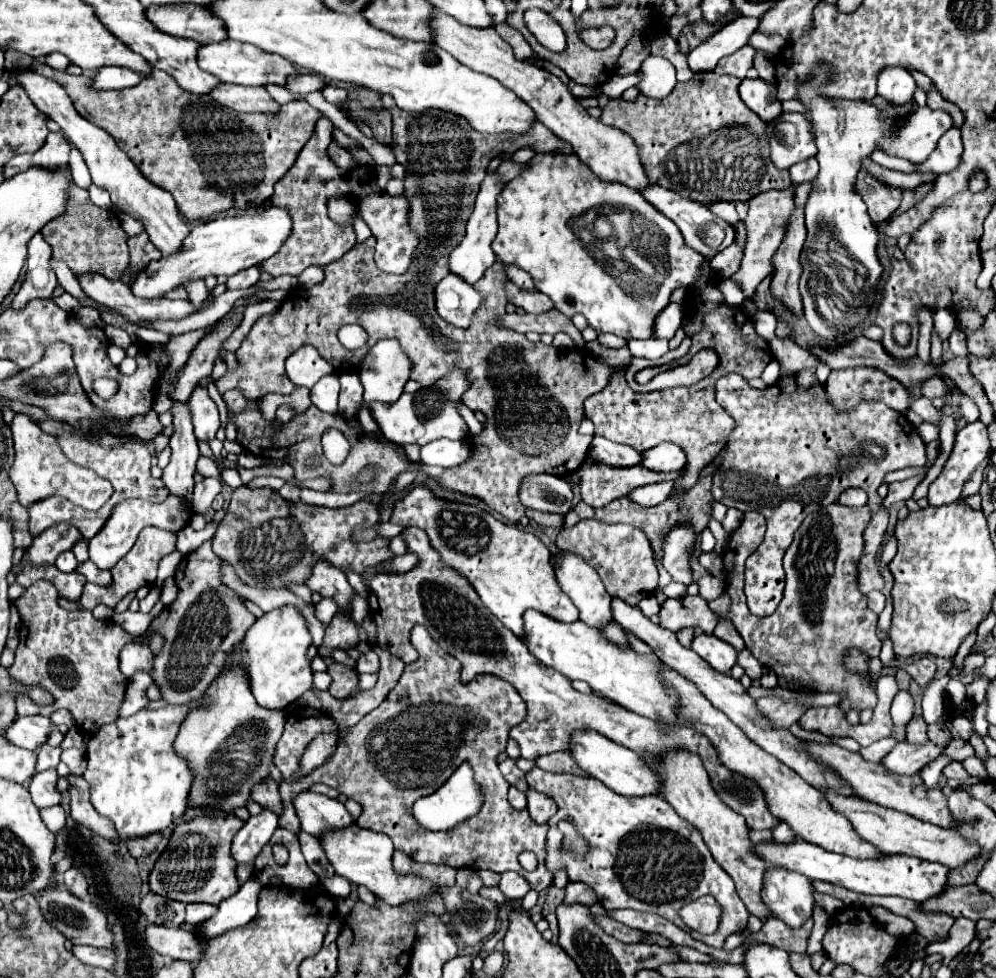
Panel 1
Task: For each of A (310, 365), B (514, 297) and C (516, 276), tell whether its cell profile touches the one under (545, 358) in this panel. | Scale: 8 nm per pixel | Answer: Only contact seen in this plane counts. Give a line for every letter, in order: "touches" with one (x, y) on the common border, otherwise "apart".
A: touches (318, 354)
B: touches (505, 292)
C: touches (505, 272)

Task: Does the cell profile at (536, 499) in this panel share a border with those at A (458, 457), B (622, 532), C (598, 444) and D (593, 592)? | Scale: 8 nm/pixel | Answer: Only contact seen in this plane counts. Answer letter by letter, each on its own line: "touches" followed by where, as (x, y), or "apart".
A: apart
B: touches (544, 511)
C: apart
D: apart

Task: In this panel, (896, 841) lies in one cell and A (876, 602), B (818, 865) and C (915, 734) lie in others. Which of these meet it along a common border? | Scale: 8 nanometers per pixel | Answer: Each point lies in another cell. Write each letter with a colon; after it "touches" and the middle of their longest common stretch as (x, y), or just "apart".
A: apart
B: touches (920, 858)
C: apart

